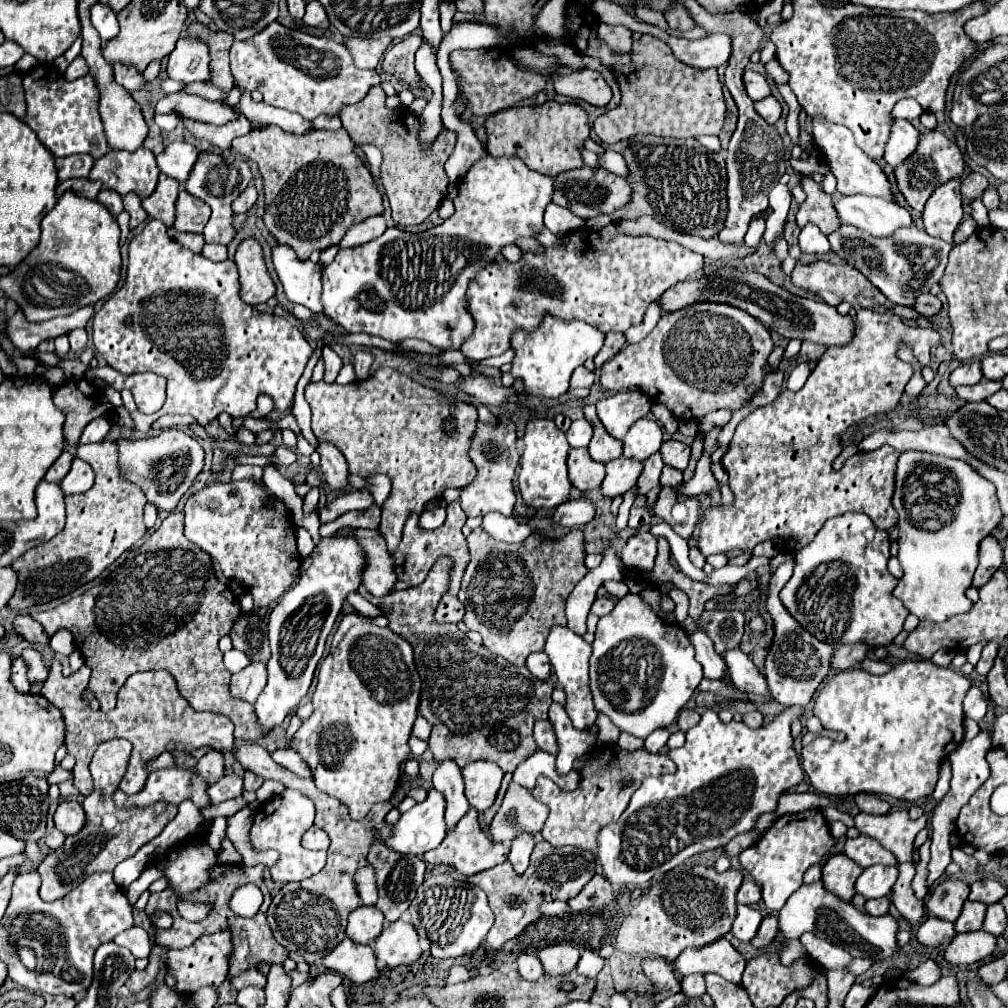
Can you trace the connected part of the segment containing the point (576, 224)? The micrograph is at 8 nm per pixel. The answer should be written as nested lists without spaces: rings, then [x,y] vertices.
[[[550,203],[550,205],[546,207],[546,213],[544,213],[544,225],[546,225],[546,229],[550,229],[554,235],[564,237],[564,235],[570,235],[570,233],[574,233],[574,231],[580,231],[580,229],[586,225],[586,221],[580,219],[580,217],[576,217],[572,211]]]

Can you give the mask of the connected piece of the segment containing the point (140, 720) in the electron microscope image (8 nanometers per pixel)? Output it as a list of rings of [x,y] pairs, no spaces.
[[[54,659],[50,677],[46,679],[42,687],[42,695],[52,701],[68,721],[68,737],[66,737],[66,749],[68,755],[76,759],[74,765],[74,785],[76,789],[88,797],[94,791],[94,783],[90,777],[90,761],[98,745],[112,741],[112,739],[126,739],[132,743],[132,755],[128,761],[128,769],[124,775],[124,791],[126,793],[138,793],[144,787],[144,781],[148,777],[146,761],[152,757],[158,757],[162,751],[196,751],[200,747],[214,747],[216,751],[230,749],[234,745],[234,725],[228,721],[228,717],[209,711],[196,712],[178,693],[176,681],[166,671],[144,671],[128,677],[128,681],[120,687],[116,695],[116,707],[110,711],[92,711],[88,701],[84,699],[84,689],[88,687],[88,665],[82,665],[76,673],[70,677],[62,675],[60,663]]]

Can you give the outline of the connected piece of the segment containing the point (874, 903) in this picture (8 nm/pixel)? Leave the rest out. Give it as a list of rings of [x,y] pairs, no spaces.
[[[888,897],[868,899],[866,905],[864,905],[866,913],[870,913],[870,915],[886,915],[888,913],[888,907],[890,907],[890,899]]]

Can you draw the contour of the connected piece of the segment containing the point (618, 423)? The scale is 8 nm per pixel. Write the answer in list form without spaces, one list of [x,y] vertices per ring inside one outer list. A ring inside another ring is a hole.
[[[620,391],[612,397],[600,399],[596,403],[596,411],[606,431],[616,439],[624,439],[630,425],[650,413],[650,405],[648,397],[640,391]]]

